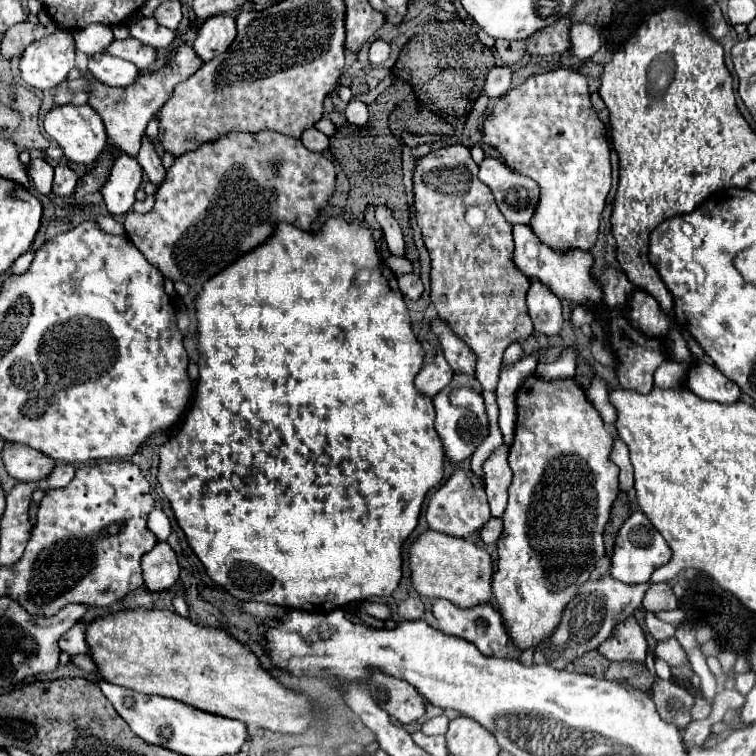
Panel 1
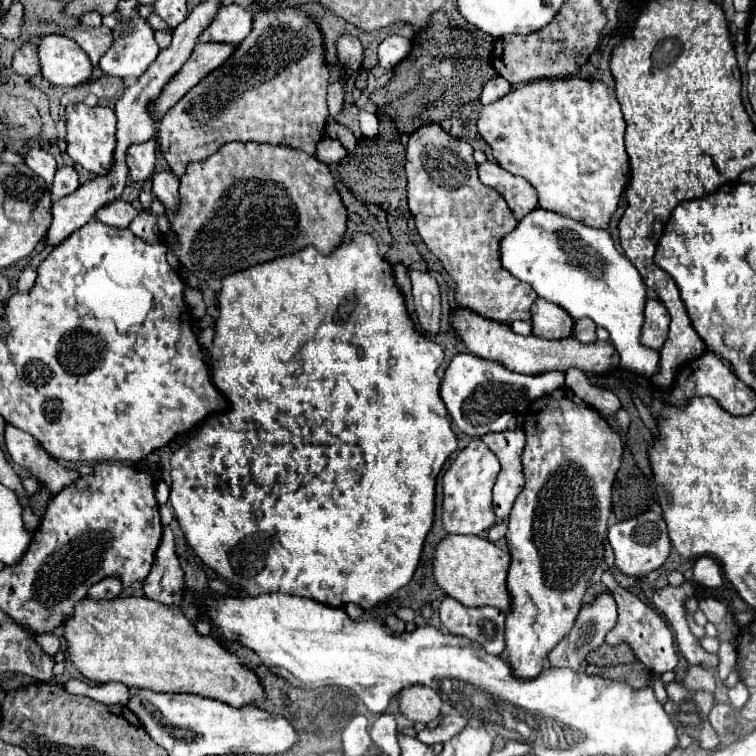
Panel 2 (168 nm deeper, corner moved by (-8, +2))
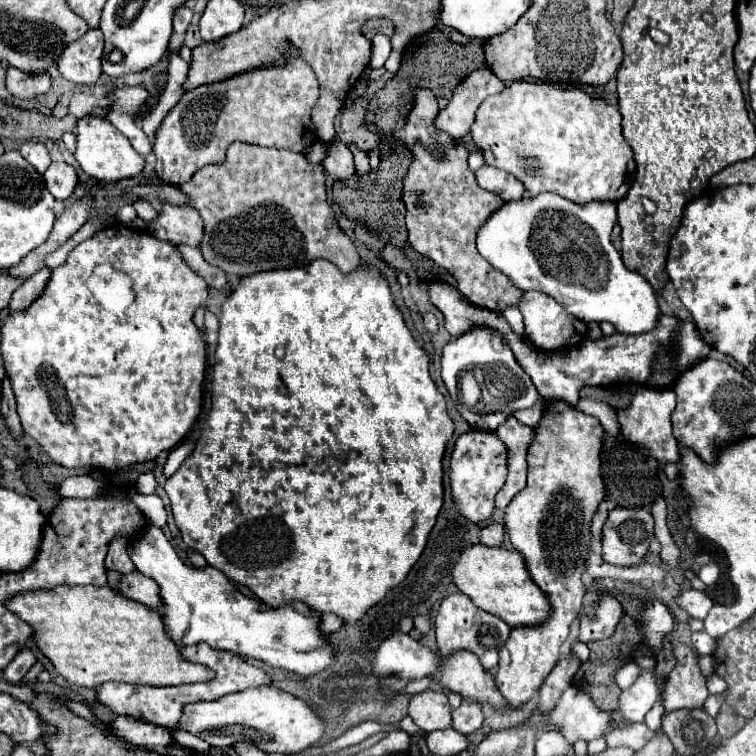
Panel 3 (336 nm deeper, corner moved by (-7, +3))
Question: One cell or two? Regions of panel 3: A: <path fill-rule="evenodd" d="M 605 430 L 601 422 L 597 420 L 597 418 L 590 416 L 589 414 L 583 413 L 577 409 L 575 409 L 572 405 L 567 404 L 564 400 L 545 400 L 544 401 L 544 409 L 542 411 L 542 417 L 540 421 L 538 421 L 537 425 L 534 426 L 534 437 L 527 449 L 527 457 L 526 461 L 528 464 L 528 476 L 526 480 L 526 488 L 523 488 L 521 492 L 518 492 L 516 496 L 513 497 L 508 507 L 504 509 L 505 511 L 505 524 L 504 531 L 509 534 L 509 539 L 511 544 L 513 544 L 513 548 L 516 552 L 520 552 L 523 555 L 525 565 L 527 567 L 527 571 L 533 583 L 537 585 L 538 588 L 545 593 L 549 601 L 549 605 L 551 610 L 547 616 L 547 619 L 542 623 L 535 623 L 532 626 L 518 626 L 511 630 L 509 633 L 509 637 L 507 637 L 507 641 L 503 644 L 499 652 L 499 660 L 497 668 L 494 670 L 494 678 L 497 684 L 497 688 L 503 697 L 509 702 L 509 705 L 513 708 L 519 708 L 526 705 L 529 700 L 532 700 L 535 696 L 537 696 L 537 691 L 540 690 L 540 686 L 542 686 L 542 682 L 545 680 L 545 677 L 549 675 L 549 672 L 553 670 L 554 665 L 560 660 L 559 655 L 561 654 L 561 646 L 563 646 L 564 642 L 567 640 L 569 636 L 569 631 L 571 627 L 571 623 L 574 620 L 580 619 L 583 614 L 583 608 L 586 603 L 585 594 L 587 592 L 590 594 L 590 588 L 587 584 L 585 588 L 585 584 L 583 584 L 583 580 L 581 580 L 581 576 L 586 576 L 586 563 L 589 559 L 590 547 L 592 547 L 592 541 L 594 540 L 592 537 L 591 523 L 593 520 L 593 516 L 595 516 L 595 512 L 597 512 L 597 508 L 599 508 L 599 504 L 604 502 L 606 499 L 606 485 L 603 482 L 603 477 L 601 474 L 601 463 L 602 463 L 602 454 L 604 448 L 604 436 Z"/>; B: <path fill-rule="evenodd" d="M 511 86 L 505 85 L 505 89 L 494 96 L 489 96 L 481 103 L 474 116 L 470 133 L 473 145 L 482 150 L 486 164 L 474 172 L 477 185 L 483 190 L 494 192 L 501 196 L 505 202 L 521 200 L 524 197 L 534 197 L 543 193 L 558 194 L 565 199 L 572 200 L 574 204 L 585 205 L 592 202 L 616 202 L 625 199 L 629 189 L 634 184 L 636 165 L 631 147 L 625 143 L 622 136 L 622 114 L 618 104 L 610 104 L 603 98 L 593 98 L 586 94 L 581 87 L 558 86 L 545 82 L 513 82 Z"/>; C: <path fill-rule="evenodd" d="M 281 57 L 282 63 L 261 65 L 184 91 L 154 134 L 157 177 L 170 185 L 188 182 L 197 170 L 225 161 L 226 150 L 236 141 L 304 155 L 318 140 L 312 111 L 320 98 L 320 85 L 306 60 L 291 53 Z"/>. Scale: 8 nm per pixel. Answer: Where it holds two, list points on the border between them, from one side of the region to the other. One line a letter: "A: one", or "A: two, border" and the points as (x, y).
A: one
B: two, border (486, 163), (508, 171), (520, 181), (524, 187), (524, 196)
C: one

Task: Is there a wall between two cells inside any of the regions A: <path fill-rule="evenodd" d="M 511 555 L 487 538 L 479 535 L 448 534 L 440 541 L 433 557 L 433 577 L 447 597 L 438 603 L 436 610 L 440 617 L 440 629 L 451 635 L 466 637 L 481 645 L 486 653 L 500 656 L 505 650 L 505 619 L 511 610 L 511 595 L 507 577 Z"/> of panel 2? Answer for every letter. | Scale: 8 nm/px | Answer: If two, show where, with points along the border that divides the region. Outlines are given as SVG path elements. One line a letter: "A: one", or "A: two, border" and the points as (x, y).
A: two, border (447, 596), (452, 596), (466, 606), (493, 606), (506, 614)

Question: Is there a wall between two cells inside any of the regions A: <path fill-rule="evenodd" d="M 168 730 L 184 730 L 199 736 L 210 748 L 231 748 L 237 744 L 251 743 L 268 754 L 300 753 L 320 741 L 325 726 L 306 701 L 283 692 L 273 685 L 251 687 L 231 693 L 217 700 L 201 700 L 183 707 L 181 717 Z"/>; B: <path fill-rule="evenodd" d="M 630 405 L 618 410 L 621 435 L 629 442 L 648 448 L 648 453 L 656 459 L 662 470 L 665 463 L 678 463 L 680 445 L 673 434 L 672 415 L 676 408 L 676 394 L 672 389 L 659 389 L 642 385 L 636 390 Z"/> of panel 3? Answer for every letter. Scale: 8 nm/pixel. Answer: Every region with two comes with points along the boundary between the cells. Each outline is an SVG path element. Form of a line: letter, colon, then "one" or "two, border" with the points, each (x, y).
A: one
B: one

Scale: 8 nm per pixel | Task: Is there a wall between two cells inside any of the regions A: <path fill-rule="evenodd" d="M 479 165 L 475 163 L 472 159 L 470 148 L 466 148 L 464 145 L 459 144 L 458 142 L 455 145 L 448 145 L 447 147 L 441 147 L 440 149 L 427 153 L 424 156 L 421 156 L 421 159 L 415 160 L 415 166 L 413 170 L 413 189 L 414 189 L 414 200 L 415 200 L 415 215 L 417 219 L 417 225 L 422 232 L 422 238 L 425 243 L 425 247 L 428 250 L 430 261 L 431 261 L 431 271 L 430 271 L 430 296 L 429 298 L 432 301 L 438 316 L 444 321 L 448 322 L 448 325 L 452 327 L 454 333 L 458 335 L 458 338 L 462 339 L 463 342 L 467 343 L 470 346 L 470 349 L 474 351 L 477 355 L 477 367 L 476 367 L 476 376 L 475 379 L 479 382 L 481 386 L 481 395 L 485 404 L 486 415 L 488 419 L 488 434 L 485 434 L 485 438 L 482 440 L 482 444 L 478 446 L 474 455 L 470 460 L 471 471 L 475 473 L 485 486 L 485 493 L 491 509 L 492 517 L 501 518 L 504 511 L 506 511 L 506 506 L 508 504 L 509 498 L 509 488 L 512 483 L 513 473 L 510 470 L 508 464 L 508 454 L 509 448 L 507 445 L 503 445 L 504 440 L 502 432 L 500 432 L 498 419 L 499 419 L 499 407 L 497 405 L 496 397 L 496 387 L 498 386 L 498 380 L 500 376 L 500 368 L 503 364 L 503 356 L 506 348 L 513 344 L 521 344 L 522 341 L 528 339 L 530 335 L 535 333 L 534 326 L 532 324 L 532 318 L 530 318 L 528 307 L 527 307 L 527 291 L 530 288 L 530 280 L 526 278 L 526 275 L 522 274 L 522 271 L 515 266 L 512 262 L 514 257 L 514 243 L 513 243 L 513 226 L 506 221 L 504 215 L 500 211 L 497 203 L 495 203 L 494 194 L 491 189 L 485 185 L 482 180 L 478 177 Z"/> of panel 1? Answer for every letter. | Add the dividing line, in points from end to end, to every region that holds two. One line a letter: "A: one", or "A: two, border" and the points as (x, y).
A: two, border (502, 444), (483, 461), (484, 484)

